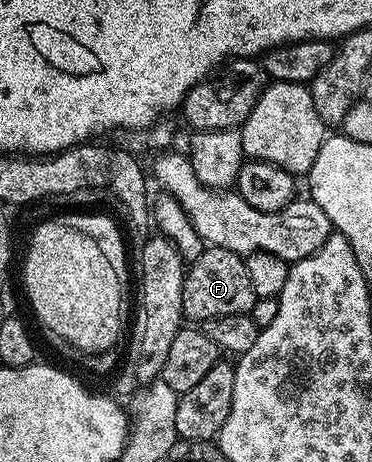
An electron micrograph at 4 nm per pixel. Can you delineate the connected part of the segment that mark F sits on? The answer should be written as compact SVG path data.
M205 247L185 270L183 311L186 322L200 323L207 319L215 319L219 315L249 313L254 300L255 294L242 254L227 251L223 247Z

